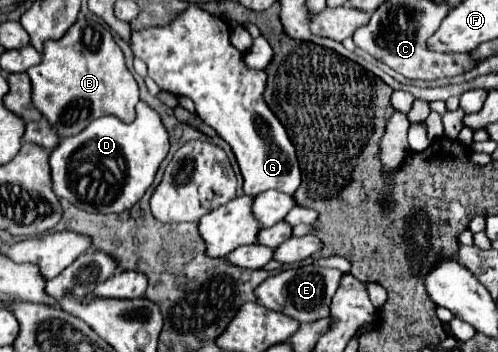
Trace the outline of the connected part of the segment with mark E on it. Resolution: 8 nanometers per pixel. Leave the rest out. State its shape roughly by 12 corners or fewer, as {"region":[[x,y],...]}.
{"region":[[316,263],[272,275],[256,299],[300,323],[330,315],[338,269]]}

